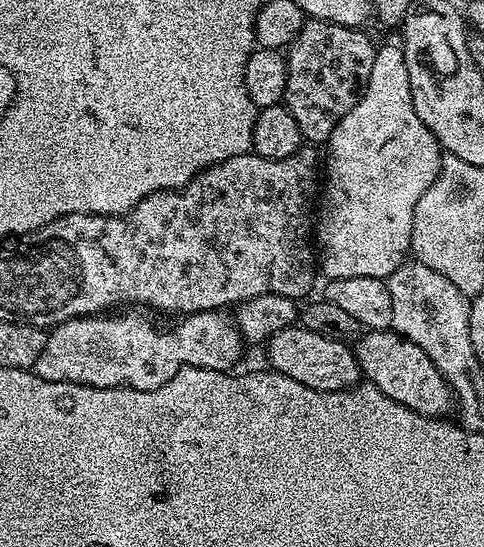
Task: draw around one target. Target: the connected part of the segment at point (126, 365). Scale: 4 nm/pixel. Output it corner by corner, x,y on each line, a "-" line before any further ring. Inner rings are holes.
209,309
203,313
187,313
181,318
179,325
174,325
171,329
157,329
150,321
145,321
142,317
110,317
114,315
91,315
88,317
73,317
67,321
60,322
59,325
53,326
47,332
46,342
44,343
44,351
40,351
40,359
36,359
33,372
38,376
48,379
49,381
71,381
72,383
80,383
81,385
91,385
92,387
100,387
101,389
159,389
164,383
168,383
172,379
172,375
176,375
176,371
181,369
211,369
212,371
230,371
234,364
242,357
242,345
244,346
244,338
242,332
239,331
237,325
227,314
222,311

